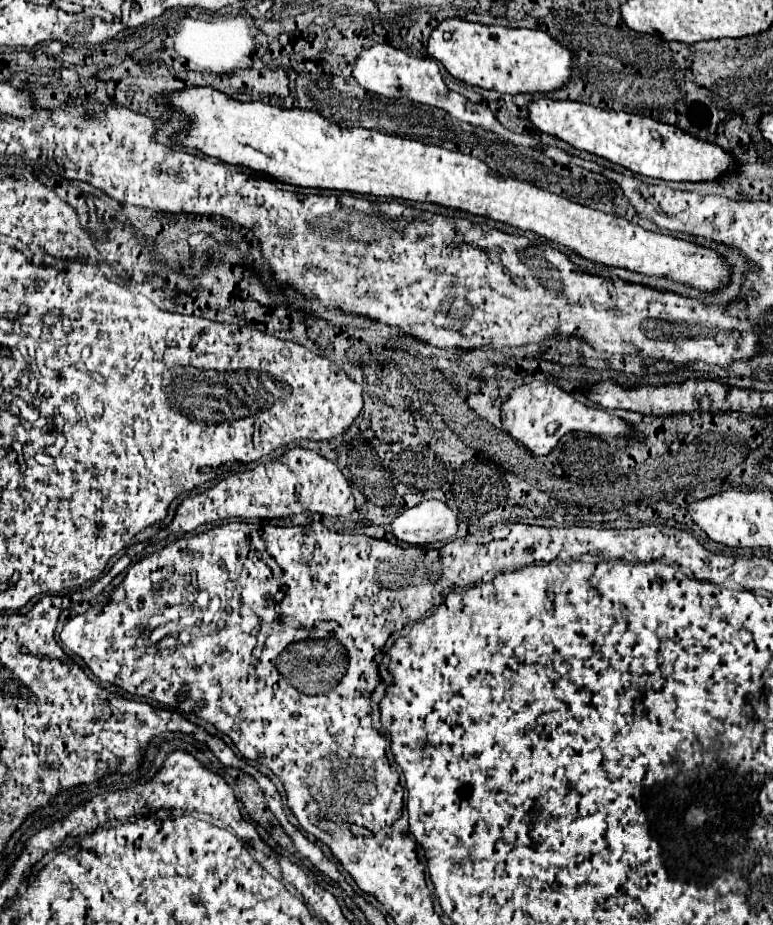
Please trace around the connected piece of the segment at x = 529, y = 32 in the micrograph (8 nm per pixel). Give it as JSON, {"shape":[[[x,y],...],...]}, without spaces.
{"shape":[[[443,19],[427,41],[427,53],[455,79],[499,93],[547,93],[567,83],[571,53],[553,37],[537,29],[481,25],[465,19]]]}

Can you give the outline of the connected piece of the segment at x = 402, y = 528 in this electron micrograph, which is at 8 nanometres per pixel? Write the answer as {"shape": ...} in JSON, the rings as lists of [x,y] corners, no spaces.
{"shape":[[[429,499],[403,511],[391,523],[391,533],[409,545],[431,545],[455,537],[457,525],[457,515],[443,501]]]}

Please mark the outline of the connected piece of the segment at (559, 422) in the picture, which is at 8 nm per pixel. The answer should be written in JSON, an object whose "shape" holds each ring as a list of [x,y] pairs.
{"shape":[[[533,381],[529,385],[519,385],[501,403],[501,423],[503,429],[521,445],[525,445],[535,455],[547,455],[557,441],[569,431],[587,431],[595,435],[633,435],[631,427],[625,425],[617,415],[599,407],[587,407],[575,401],[567,391],[551,381]]]}

